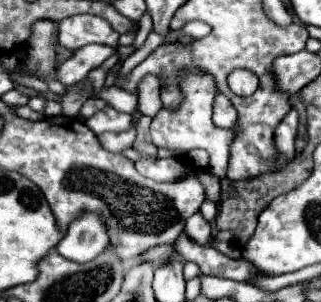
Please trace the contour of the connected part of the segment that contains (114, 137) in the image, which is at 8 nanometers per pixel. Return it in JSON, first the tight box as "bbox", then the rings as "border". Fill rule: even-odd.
{"bbox":[99,112,141,154],"border":[[[141,112],[135,114],[135,120],[133,120],[131,128],[125,130],[125,132],[103,132],[103,134],[99,134],[101,146],[105,146],[105,150],[117,152],[117,154],[123,152],[125,148],[131,148],[133,146],[133,140],[135,140],[135,134],[137,134],[135,126],[137,126],[139,118],[141,118]]]}

